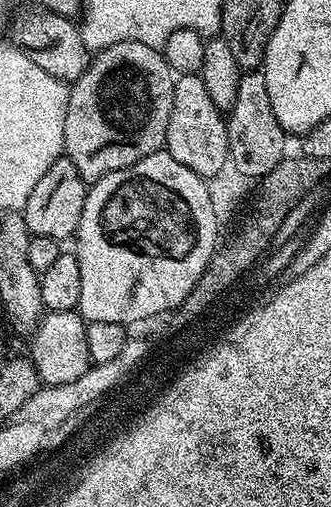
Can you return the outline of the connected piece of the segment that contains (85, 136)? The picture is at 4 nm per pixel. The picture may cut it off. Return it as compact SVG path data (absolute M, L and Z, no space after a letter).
M122 41L99 52L89 62L88 71L71 84L64 122L64 155L86 181L95 181L115 171L133 167L140 159L165 150L166 129L174 109L176 79L164 59L163 50L138 41Z

